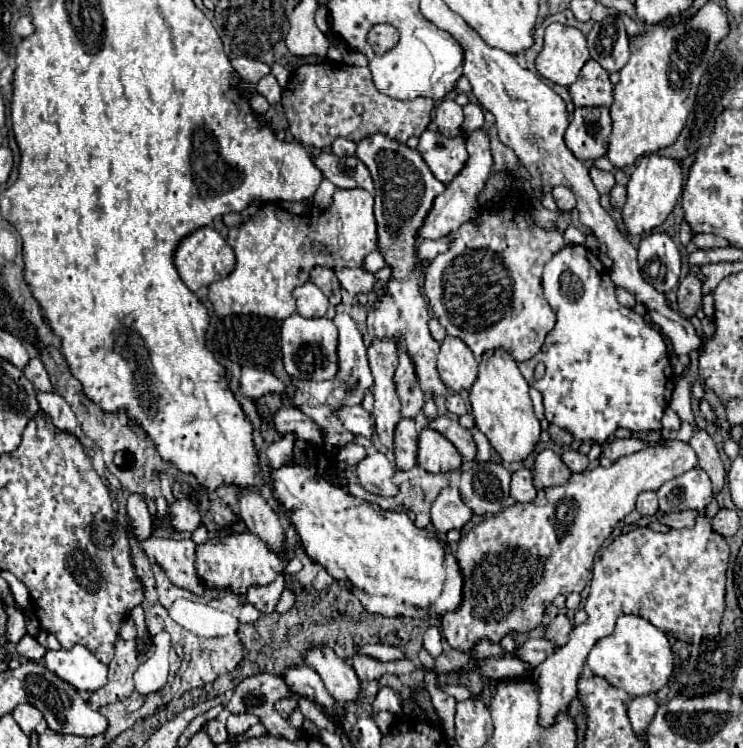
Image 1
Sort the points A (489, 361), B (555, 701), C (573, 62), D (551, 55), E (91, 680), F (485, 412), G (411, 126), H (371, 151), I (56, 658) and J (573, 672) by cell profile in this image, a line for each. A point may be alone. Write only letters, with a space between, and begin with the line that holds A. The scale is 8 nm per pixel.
A F
B J
C D
E I
G
H

